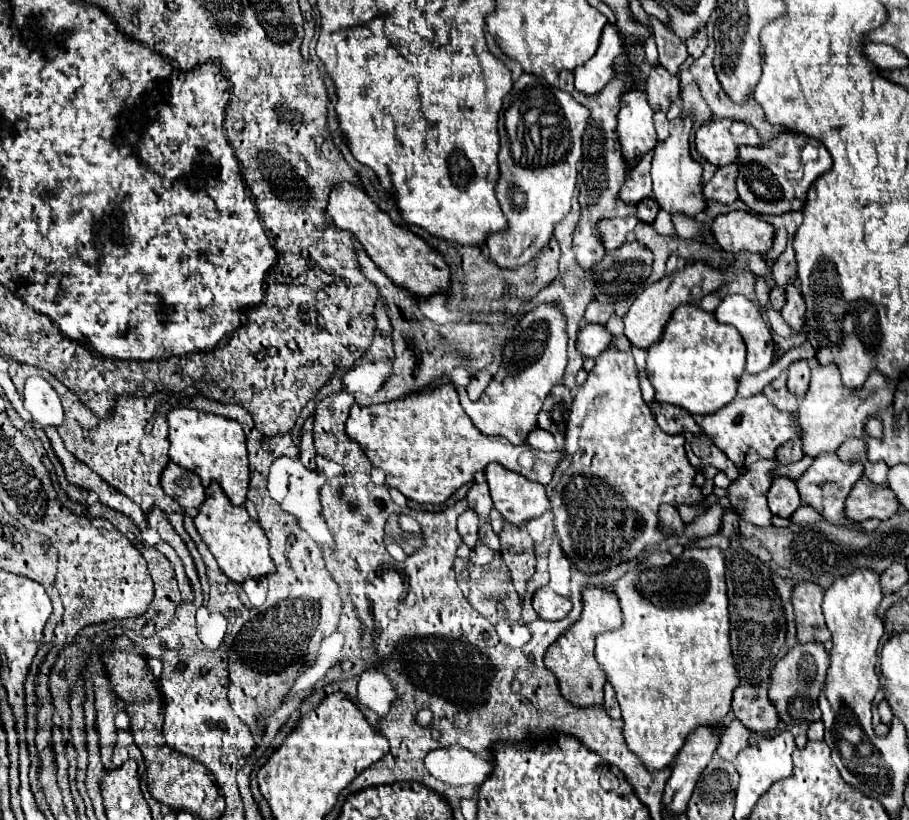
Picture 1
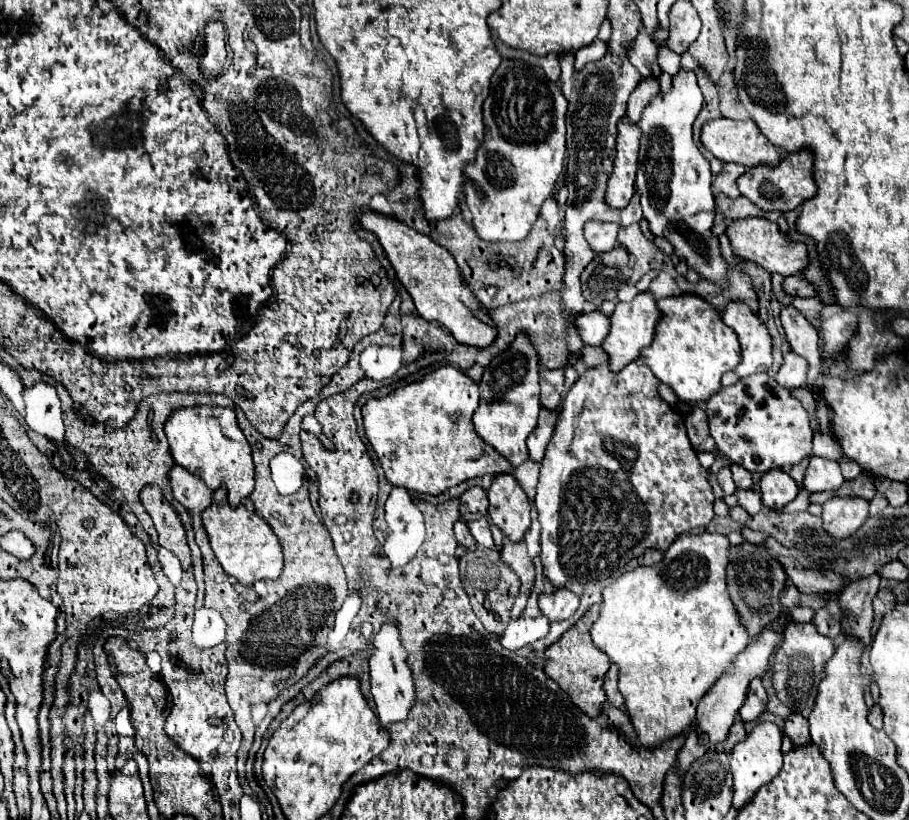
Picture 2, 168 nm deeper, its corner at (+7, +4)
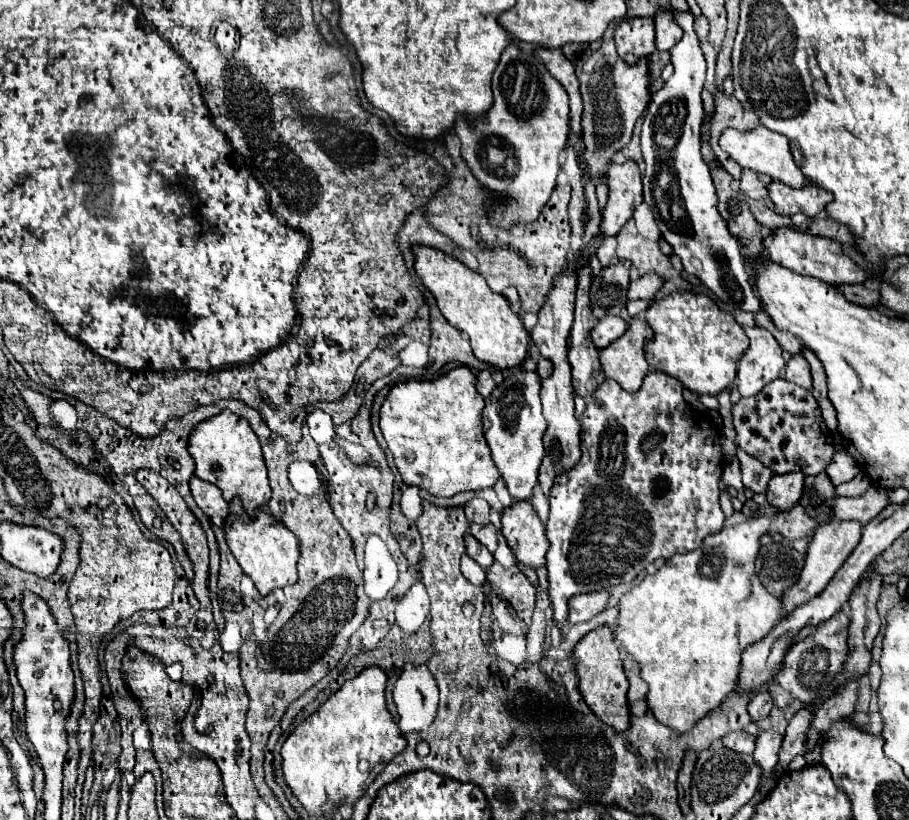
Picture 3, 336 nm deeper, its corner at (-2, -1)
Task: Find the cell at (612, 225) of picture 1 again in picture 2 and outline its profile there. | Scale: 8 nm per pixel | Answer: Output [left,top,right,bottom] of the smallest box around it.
[585,221,617,253]

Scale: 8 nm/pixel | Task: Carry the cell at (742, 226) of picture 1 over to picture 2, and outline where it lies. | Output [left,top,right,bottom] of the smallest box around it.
[727,217,809,277]

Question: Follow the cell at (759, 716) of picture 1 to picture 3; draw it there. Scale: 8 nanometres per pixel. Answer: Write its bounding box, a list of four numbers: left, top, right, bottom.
[748,690,774,722]

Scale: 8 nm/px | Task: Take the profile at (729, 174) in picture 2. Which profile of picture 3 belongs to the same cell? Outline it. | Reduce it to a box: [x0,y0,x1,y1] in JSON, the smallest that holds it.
[740,170,772,198]

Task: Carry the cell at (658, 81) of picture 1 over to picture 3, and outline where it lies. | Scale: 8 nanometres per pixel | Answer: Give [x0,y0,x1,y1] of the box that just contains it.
[614,18,656,64]

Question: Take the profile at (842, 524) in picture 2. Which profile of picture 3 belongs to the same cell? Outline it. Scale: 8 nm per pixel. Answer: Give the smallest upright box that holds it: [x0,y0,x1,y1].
[782,520,862,614]

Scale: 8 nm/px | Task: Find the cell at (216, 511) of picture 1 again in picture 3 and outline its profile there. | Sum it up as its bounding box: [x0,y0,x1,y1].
[224,500,300,596]

